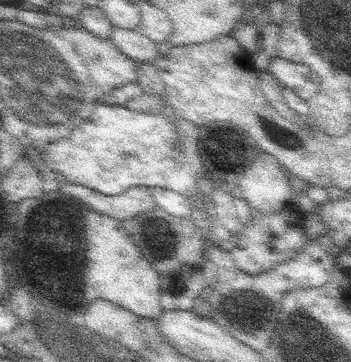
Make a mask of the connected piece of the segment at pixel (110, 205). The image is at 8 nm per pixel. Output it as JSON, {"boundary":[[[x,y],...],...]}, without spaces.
{"boundary":[[[61,182],[59,192],[69,194],[71,198],[75,196],[81,202],[85,202],[91,210],[113,216],[115,220],[129,220],[131,216],[139,216],[141,212],[153,212],[157,208],[157,204],[151,196],[151,190],[147,186],[129,188],[127,192],[119,194],[119,196],[103,196],[101,192],[95,192],[91,188]]]}

